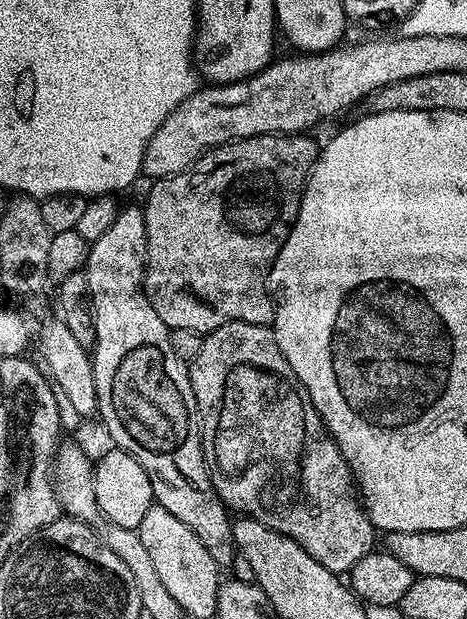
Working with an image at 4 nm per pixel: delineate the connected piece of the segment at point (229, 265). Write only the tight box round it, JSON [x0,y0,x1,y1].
[142,133,321,333]

